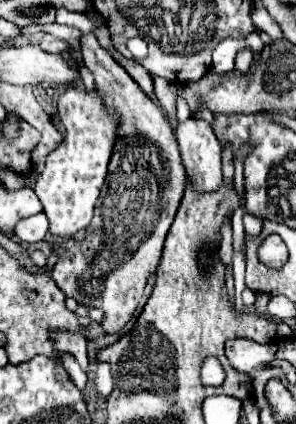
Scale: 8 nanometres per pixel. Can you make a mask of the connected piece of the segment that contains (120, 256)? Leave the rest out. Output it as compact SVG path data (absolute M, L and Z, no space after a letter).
M94 34L80 36L80 50L82 50L84 66L94 74L96 88L102 94L106 108L114 110L120 116L120 126L118 126L118 140L114 142L112 158L110 158L106 182L100 190L98 206L94 210L92 224L86 230L86 238L84 238L84 242L58 242L58 244L54 244L54 252L58 252L62 258L52 268L52 278L54 278L54 282L58 282L58 288L68 298L74 298L78 304L104 310L106 318L102 322L102 328L108 334L114 334L130 322L130 318L144 294L144 286L146 286L148 276L156 272L168 228L174 222L176 210L180 206L180 200L182 200L182 194L186 188L186 172L182 166L182 158L180 158L174 130L172 130L166 114L160 110L160 106L156 106L140 90L140 86L136 86L136 82L126 74L126 70L98 44Z

